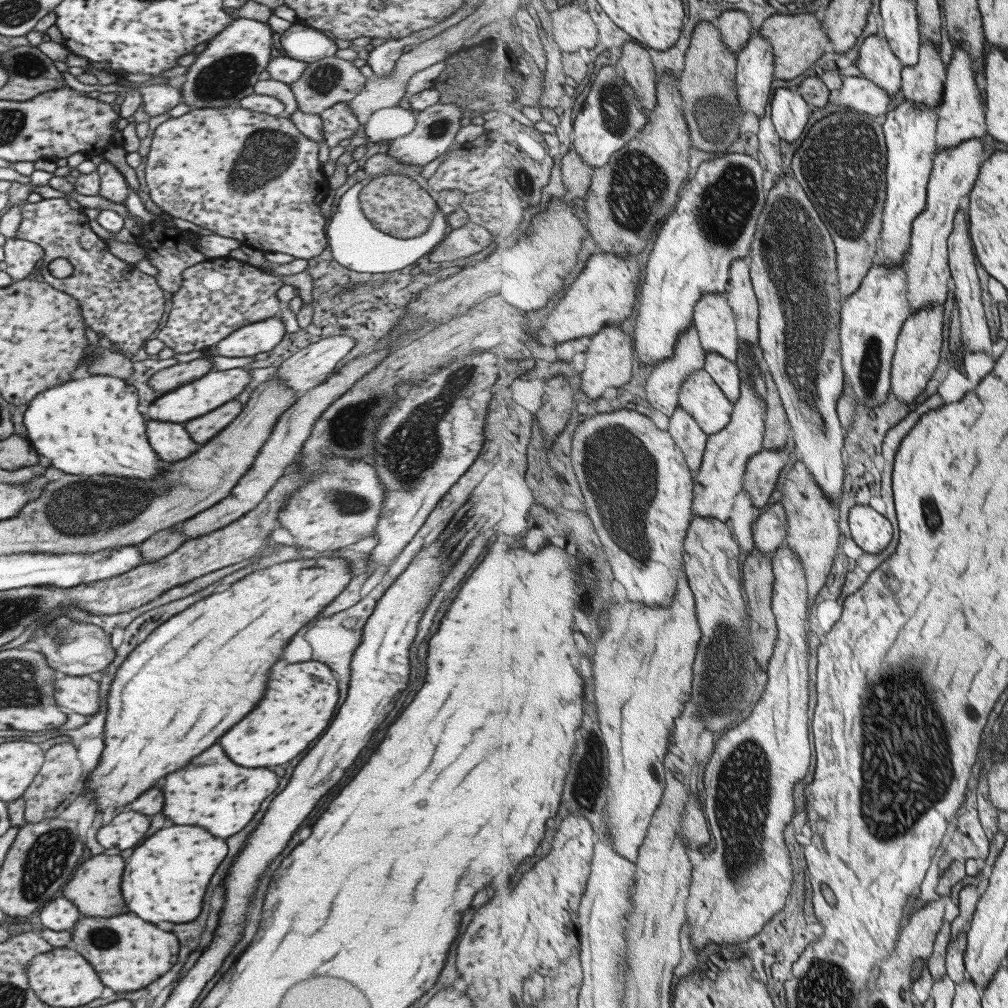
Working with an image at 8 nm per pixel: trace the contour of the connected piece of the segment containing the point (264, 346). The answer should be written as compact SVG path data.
M279 318L268 319L243 325L229 333L214 346L213 354L219 356L253 356L260 352L267 352L282 340L285 334L283 322Z

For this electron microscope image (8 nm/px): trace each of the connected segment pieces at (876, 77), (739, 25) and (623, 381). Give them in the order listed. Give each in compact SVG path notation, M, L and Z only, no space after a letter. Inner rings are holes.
M869 35L859 49L855 64L863 77L882 86L890 96L902 90L905 64L892 49L887 37Z
M738 9L725 11L714 22L720 28L726 45L737 53L748 45L755 32L749 14Z
M619 326L604 327L599 334L591 337L591 343L584 353L586 356L586 367L581 372L581 387L589 398L601 398L607 388L617 389L631 382L636 348L634 336L629 336L623 328Z

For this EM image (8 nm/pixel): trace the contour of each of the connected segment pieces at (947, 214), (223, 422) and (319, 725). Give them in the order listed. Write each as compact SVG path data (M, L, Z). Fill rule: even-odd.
M971 139L962 142L960 146L941 150L935 158L935 165L933 165L933 173L929 179L928 187L928 205L924 213L916 219L913 223L912 244L910 250L907 252L905 265L909 278L907 279L907 297L910 298L910 309L913 313L919 312L925 307L930 307L932 304L939 303L948 305L949 296L949 282L951 280L950 254L947 240L955 229L955 216L957 210L961 208L961 198L963 196L970 196L977 183L977 178L981 174L981 166L983 166L983 152L985 152L985 144L980 139Z
M235 399L222 404L203 416L188 420L182 426L193 442L199 445L206 443L221 430L225 429L241 412L242 406Z
M313 659L295 664L279 660L269 672L261 702L241 722L227 730L217 744L225 750L229 760L239 766L253 768L289 762L327 728L335 712L337 698L334 672L325 664Z

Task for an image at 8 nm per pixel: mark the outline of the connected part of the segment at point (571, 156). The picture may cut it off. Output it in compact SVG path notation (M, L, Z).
M572 148L564 153L561 168L563 168L563 184L567 188L568 197L587 198L596 168L589 166Z

